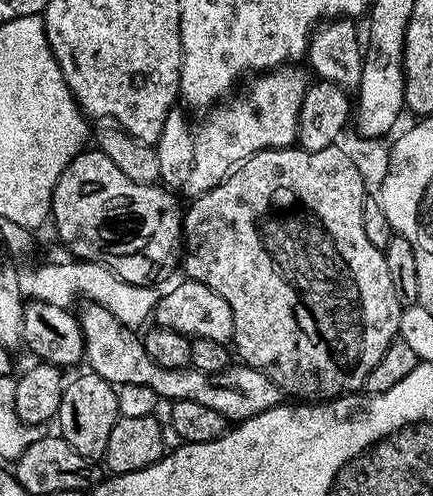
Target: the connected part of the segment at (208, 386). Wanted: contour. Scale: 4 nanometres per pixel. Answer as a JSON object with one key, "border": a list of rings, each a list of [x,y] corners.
{"border":[[[90,302],[78,309],[79,325],[83,331],[83,354],[85,364],[90,371],[97,373],[105,382],[116,386],[132,384],[133,386],[149,386],[159,396],[160,401],[170,402],[202,402],[217,410],[229,422],[242,422],[261,414],[270,408],[278,408],[281,403],[281,390],[264,372],[248,368],[239,362],[234,366],[205,374],[201,370],[186,366],[177,369],[166,369],[159,365],[146,352],[146,346],[136,329],[125,326],[105,306]]]}

